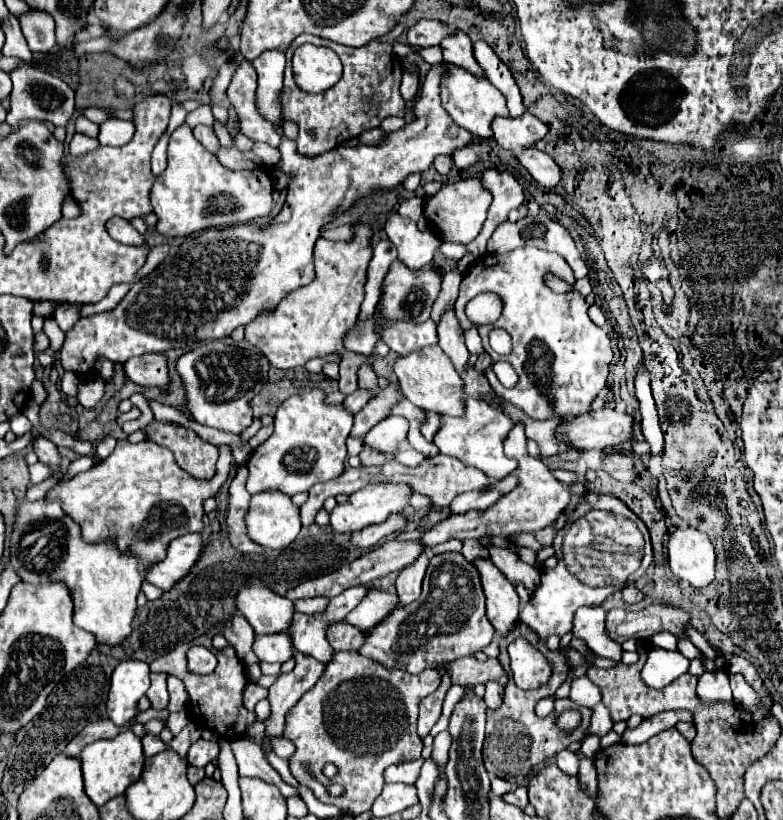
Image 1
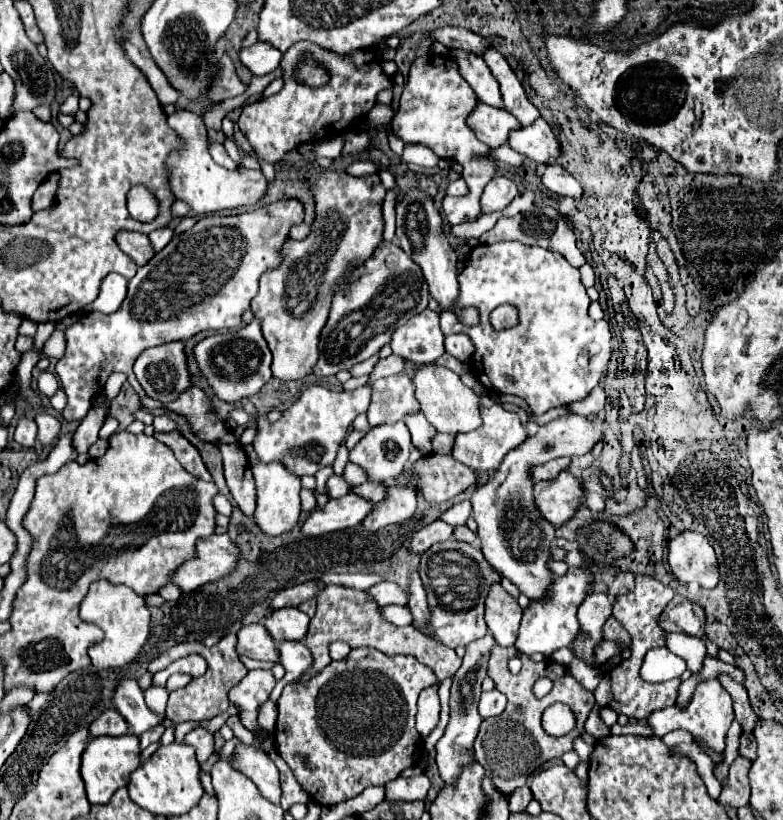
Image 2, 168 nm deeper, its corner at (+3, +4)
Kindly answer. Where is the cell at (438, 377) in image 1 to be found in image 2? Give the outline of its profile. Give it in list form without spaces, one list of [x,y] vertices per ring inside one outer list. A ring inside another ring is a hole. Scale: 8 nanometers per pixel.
[[[423,364],[421,368],[417,368],[411,380],[415,386],[415,398],[419,400],[423,414],[439,432],[459,434],[459,432],[475,430],[481,424],[479,422],[479,396],[461,382],[459,374],[439,364]]]

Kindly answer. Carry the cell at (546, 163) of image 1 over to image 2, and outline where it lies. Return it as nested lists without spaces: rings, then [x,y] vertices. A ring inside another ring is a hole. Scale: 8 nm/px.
[[[545,164],[545,172],[539,176],[541,178],[541,184],[559,194],[559,196],[571,196],[571,198],[579,198],[581,196],[581,186],[579,182],[565,170],[561,168],[559,164]]]

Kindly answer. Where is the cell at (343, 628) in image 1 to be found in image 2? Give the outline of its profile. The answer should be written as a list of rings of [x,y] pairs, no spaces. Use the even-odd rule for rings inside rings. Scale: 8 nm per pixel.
[[[327,586],[323,590],[323,594],[319,594],[319,598],[317,598],[317,612],[311,618],[309,632],[303,640],[305,646],[313,654],[313,664],[295,682],[307,682],[309,678],[313,678],[317,672],[321,672],[331,662],[327,646],[335,640],[343,640],[351,648],[357,648],[357,646],[377,648],[377,650],[391,654],[391,656],[395,656],[395,654],[415,656],[421,664],[429,666],[435,672],[439,682],[443,682],[445,678],[453,678],[461,666],[461,658],[455,654],[455,650],[443,646],[441,642],[437,642],[425,634],[419,634],[419,630],[415,630],[411,626],[397,628],[397,626],[391,626],[387,620],[379,618],[379,606],[365,592],[343,588],[343,586]]]

